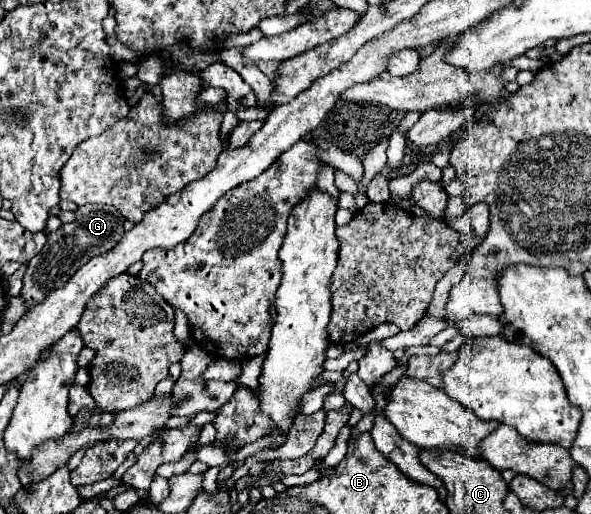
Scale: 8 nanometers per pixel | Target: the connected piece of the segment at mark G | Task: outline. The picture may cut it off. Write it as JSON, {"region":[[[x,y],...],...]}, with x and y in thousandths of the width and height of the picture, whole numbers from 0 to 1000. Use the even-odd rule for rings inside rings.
{"region":[[[144,397],[127,412],[127,432],[107,436],[96,451],[83,451],[80,475],[73,486],[52,502],[46,514],[46,529],[39,537],[39,564],[36,580],[42,584],[42,607],[49,607],[56,595],[69,591],[76,576],[103,556],[157,498],[168,498],[174,490],[184,490],[195,482],[208,463],[208,416],[191,401],[174,397]]]}

